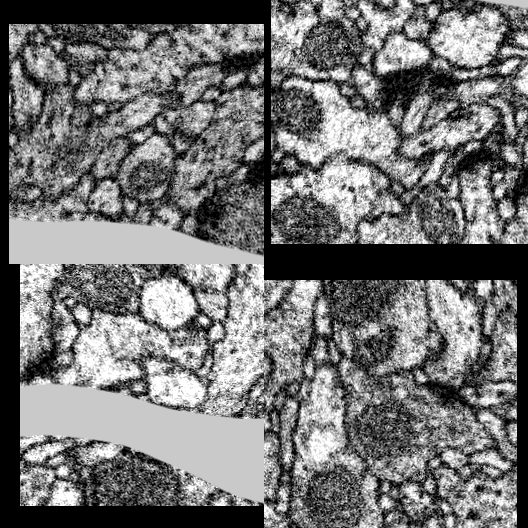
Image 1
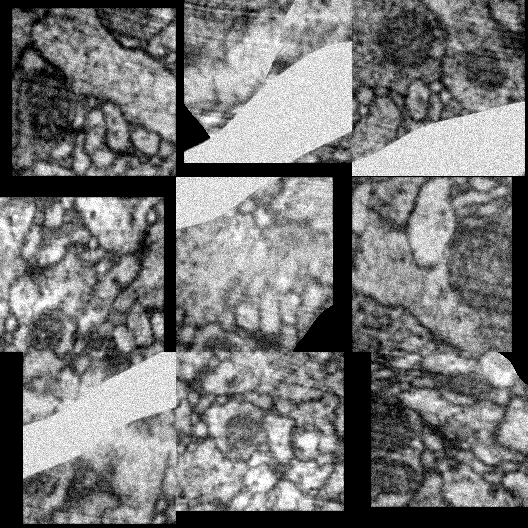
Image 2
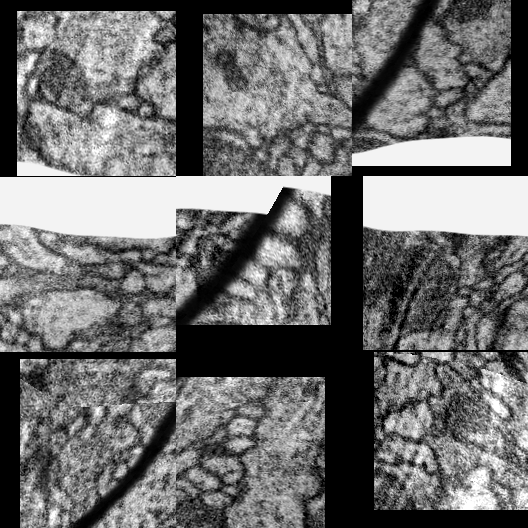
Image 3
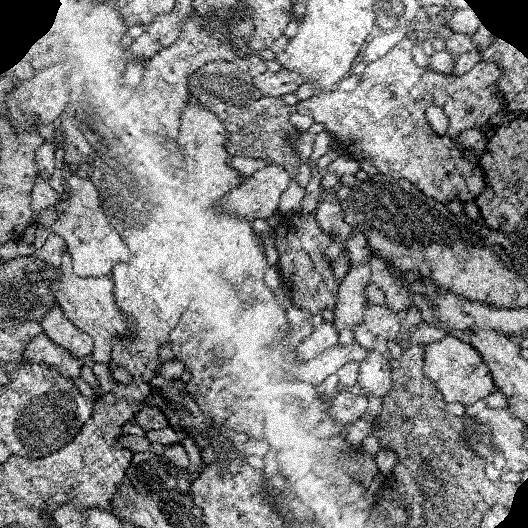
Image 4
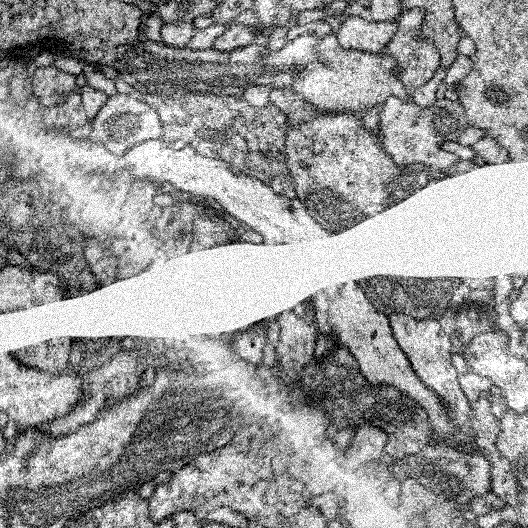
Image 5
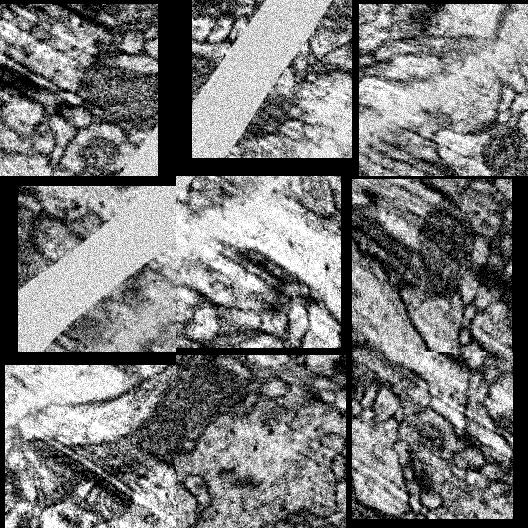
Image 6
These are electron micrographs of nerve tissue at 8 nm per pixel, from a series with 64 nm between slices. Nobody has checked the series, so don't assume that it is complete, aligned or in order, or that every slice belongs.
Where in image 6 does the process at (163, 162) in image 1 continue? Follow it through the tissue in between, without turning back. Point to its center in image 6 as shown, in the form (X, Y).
(101, 150)

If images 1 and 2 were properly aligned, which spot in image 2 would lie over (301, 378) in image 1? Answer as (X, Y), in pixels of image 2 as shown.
(486, 465)

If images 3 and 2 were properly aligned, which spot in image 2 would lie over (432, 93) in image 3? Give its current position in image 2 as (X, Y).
(494, 482)

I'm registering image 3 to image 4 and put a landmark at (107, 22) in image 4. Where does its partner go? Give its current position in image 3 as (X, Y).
(504, 74)

